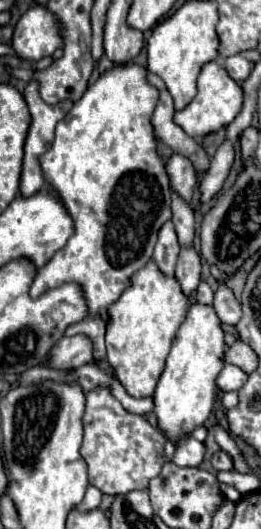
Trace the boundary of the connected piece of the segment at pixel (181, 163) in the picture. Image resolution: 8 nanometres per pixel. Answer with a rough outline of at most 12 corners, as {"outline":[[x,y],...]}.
{"outline":[[174,154],[166,164],[174,190],[190,202],[196,184],[192,162]]}

